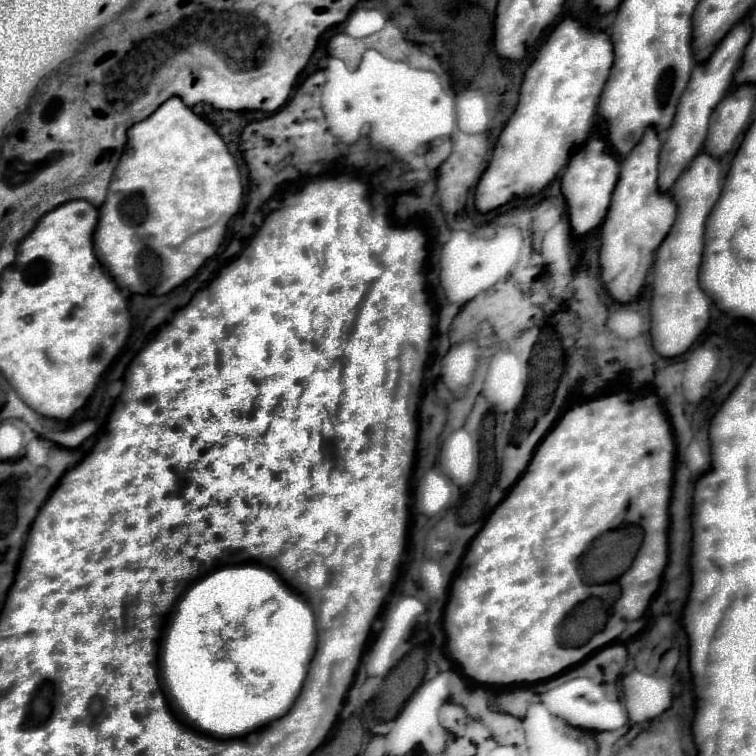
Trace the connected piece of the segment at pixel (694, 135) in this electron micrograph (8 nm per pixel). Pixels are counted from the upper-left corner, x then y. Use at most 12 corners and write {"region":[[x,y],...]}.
{"region":[[741,21],[695,65],[667,129],[659,189],[701,151],[751,39]]}

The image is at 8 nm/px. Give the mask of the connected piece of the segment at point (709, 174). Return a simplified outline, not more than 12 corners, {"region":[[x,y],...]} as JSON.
{"region":[[701,151],[673,187],[677,219],[657,249],[651,339],[683,355],[709,323],[697,275],[721,193]]}

